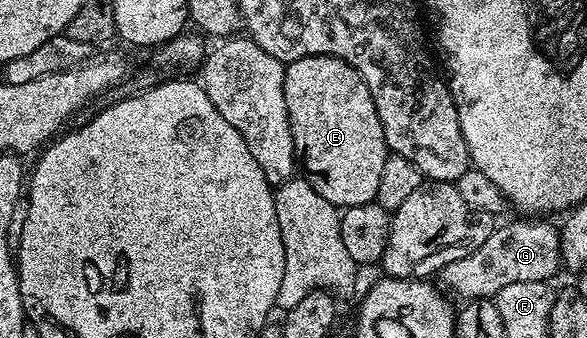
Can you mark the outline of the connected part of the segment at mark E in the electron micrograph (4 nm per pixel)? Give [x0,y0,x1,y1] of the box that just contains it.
[284,54,388,208]

